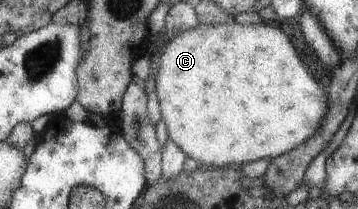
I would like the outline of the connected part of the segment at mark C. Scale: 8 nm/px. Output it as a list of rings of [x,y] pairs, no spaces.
[[[268,21],[246,26],[237,23],[198,24],[196,28],[168,38],[170,41],[162,52],[158,74],[156,74],[156,96],[160,100],[161,120],[164,120],[166,128],[168,128],[169,138],[172,138],[186,152],[190,163],[207,167],[222,167],[225,165],[238,167],[240,164],[250,163],[262,158],[274,159],[312,139],[321,128],[322,123],[325,122],[326,112],[329,111],[330,98],[326,98],[322,86],[314,80],[314,76],[310,76],[310,70],[302,64],[302,60],[300,60],[296,48],[292,46],[290,38],[280,28],[268,26]]]

